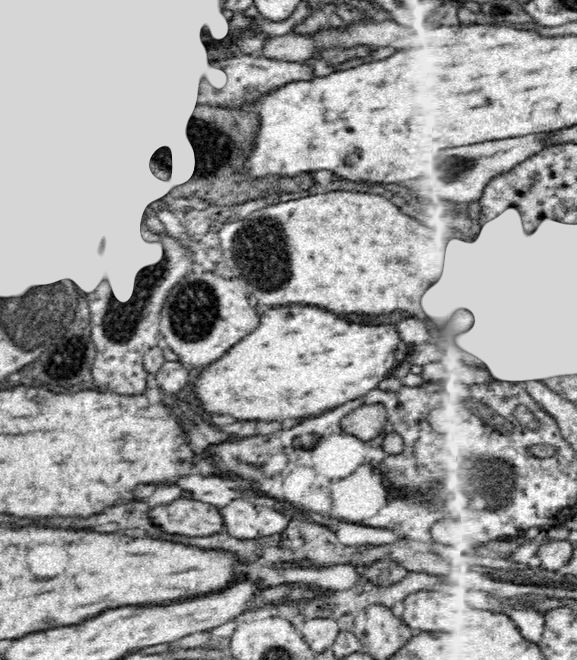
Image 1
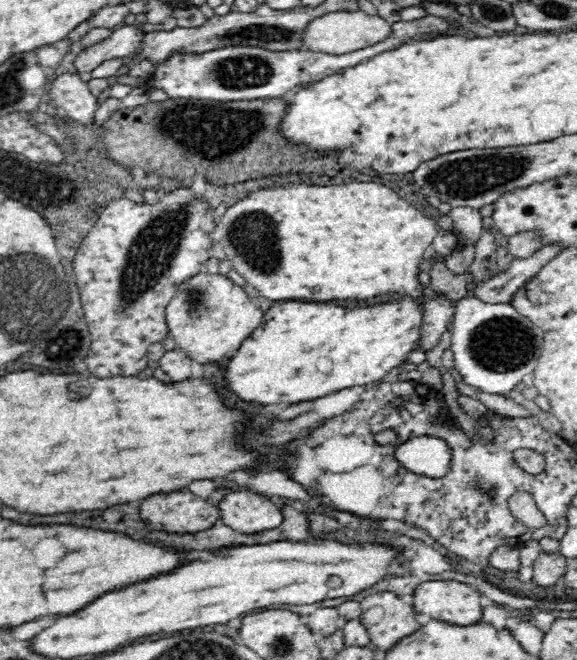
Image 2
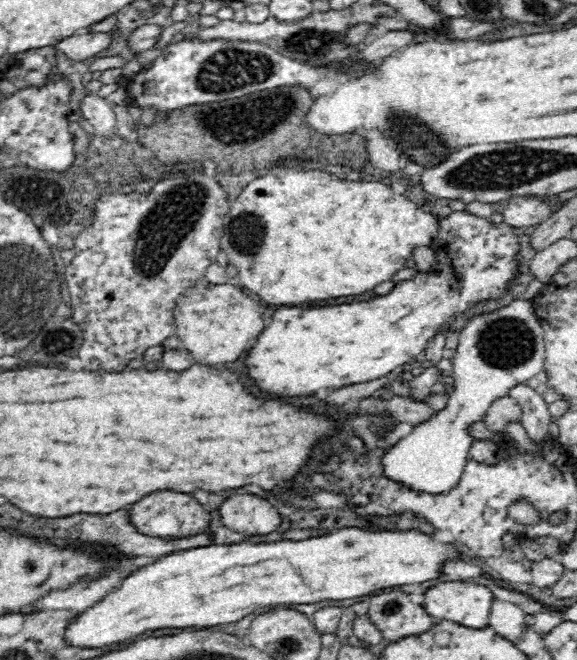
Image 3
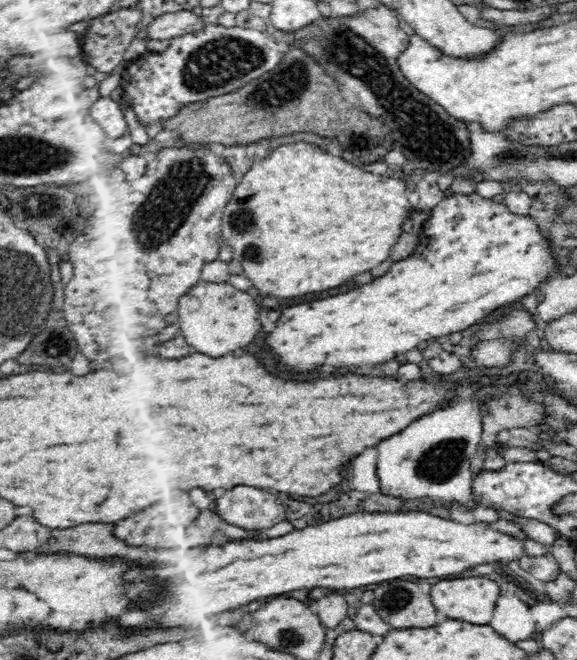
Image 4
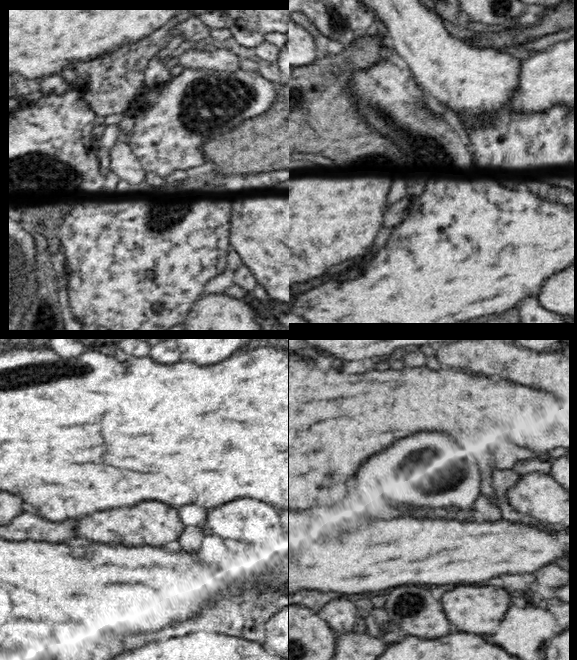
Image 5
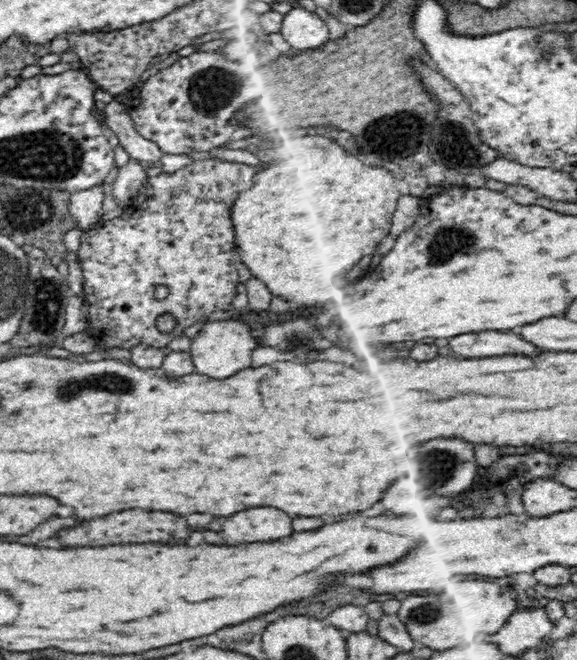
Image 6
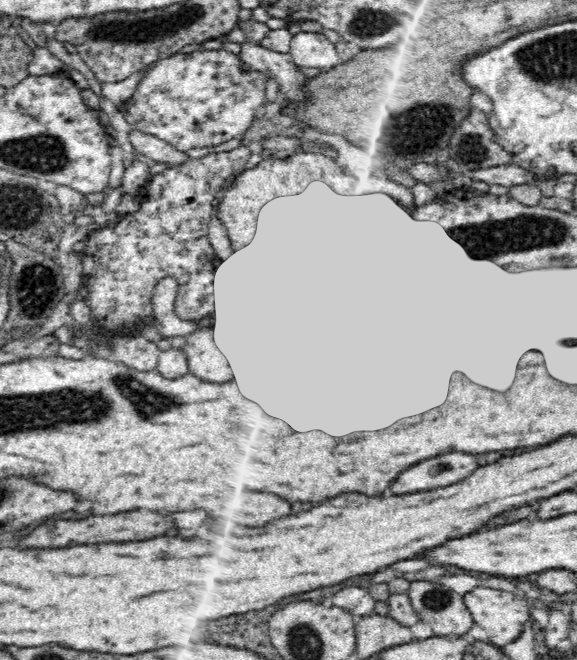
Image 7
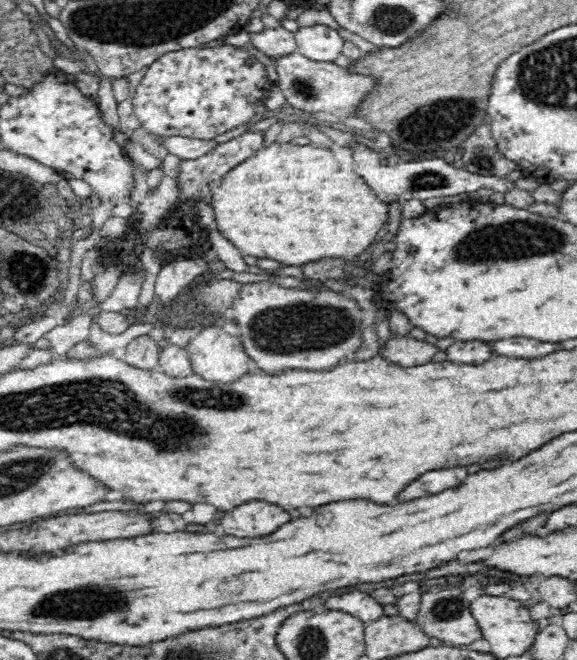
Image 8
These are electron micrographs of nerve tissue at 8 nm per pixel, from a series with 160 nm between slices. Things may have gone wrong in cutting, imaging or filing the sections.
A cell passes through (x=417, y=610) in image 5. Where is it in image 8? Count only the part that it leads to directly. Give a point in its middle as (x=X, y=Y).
(x=446, y=615)

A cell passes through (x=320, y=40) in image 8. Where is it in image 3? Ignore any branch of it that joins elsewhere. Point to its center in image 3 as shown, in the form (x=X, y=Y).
(x=292, y=8)

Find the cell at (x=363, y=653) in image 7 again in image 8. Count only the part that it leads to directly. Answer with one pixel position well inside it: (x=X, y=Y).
(x=390, y=636)

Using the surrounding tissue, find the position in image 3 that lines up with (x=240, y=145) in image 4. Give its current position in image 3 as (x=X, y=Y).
(x=243, y=154)

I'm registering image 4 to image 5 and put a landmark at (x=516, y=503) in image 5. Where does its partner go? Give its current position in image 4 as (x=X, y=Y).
(x=514, y=499)

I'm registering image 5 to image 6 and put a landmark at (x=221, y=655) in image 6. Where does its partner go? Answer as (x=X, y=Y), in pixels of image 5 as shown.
(x=226, y=646)

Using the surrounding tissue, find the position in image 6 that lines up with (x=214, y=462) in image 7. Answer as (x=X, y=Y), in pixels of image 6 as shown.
(x=219, y=464)

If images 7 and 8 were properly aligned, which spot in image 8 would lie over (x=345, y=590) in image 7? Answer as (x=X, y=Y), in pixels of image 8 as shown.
(x=342, y=597)

